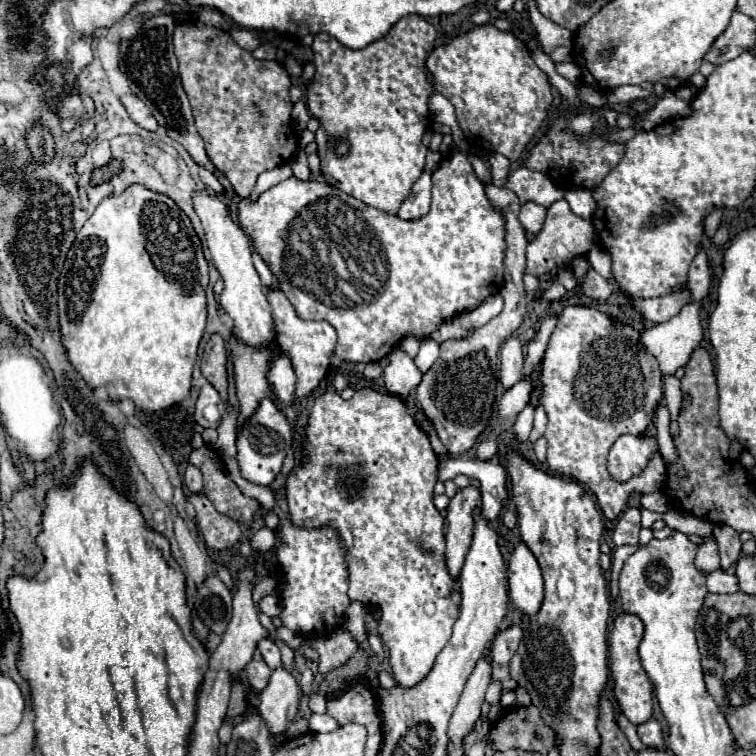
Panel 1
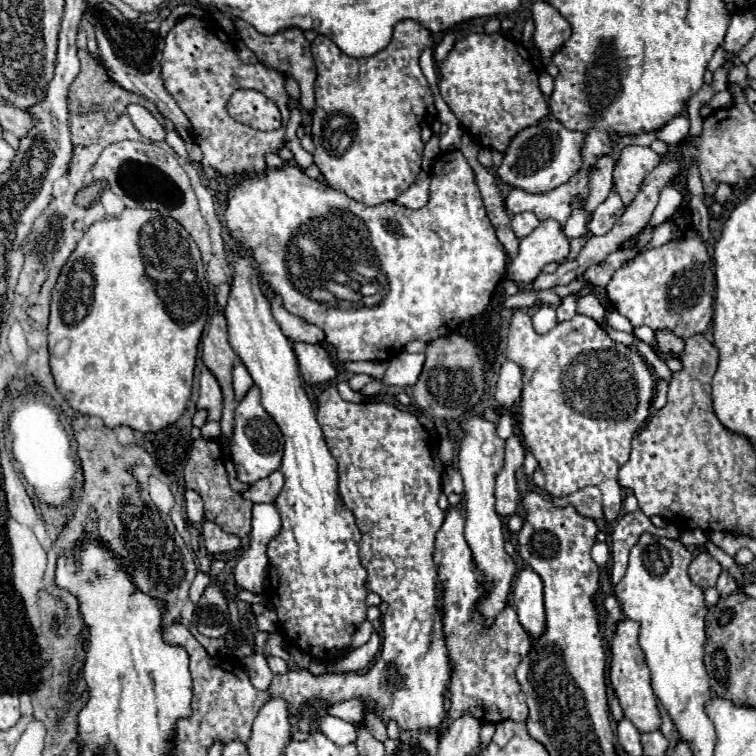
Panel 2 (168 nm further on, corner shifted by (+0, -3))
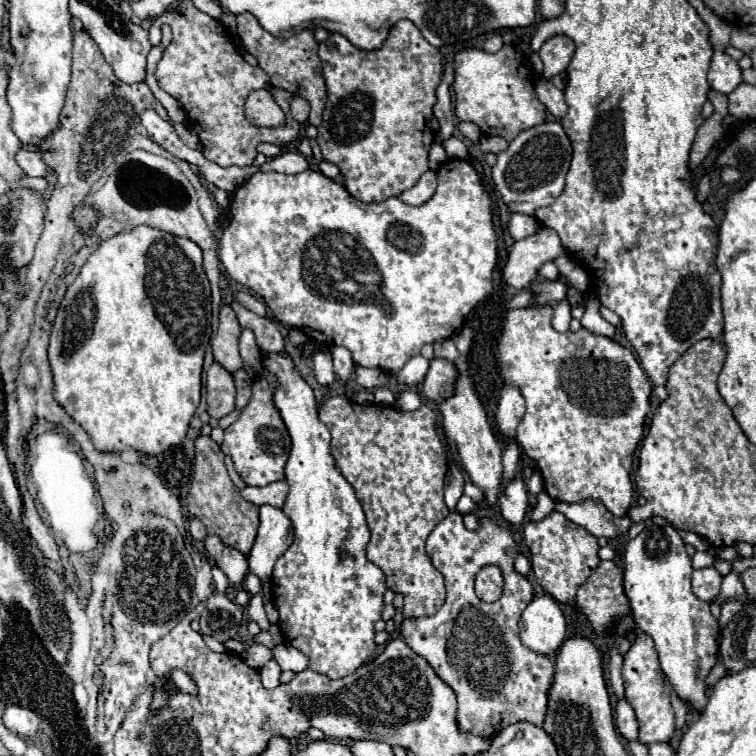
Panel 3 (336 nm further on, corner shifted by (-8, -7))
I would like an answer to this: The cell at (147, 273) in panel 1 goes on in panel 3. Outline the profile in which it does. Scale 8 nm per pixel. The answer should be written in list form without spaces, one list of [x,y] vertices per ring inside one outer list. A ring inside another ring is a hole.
[[[138,225],[130,231],[122,231],[102,241],[94,249],[94,253],[88,257],[82,271],[78,273],[74,283],[68,287],[60,303],[60,309],[52,327],[50,347],[48,347],[48,357],[50,357],[50,365],[54,373],[54,397],[70,413],[70,417],[84,431],[88,431],[90,439],[100,451],[124,451],[126,447],[134,447],[136,451],[146,455],[164,453],[166,449],[170,449],[172,445],[180,443],[186,437],[190,419],[196,413],[196,407],[200,403],[200,387],[202,387],[200,375],[202,375],[202,361],[204,361],[206,345],[210,341],[210,333],[212,333],[212,301],[210,301],[210,281],[202,267],[202,249],[186,237],[178,237],[150,225]]]

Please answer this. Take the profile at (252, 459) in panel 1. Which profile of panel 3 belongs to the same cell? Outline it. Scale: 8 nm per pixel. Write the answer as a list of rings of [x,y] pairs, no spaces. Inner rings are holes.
[[[266,379],[252,383],[252,399],[240,413],[238,421],[226,429],[226,437],[220,445],[224,455],[230,455],[242,481],[252,487],[264,487],[278,479],[284,479],[284,467],[290,455],[290,437],[278,409],[272,403],[272,389]]]

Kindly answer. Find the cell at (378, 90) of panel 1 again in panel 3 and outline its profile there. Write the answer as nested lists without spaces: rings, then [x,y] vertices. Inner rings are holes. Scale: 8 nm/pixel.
[[[398,21],[384,47],[376,51],[360,51],[338,33],[320,43],[320,61],[326,81],[326,109],[324,121],[318,127],[318,145],[324,161],[334,163],[342,177],[346,191],[364,203],[382,203],[390,197],[400,197],[402,191],[414,187],[428,167],[428,151],[434,141],[430,127],[433,106],[436,105],[436,87],[442,79],[442,55],[432,47],[412,21]]]

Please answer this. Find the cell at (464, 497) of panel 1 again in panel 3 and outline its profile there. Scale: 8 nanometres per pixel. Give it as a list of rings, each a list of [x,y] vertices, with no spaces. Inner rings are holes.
[[[452,511],[440,525],[434,527],[434,531],[428,537],[426,551],[434,563],[434,567],[444,575],[446,581],[446,603],[442,609],[432,617],[418,617],[418,619],[406,619],[402,621],[398,633],[406,639],[406,643],[422,657],[428,659],[428,663],[434,667],[434,671],[454,689],[458,699],[458,725],[462,731],[470,731],[480,737],[494,737],[500,729],[514,725],[518,721],[528,721],[534,725],[544,723],[546,715],[546,691],[552,683],[552,671],[554,665],[546,655],[534,653],[520,641],[520,615],[528,607],[528,603],[534,597],[532,585],[526,577],[516,575],[514,571],[514,559],[520,553],[518,543],[512,539],[512,533],[498,527],[490,519],[482,519],[478,531],[468,531],[462,523],[462,515],[458,511]],[[486,565],[496,565],[502,571],[504,577],[504,589],[502,597],[494,603],[484,603],[474,593],[474,579],[478,571]]]

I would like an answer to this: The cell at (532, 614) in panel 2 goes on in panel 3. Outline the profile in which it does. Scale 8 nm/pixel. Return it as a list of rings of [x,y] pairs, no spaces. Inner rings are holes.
[[[540,595],[524,609],[520,621],[522,643],[542,655],[558,651],[566,637],[566,619],[554,597]]]

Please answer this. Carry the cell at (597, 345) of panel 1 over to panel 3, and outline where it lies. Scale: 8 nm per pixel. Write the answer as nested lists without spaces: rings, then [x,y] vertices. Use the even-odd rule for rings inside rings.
[[[552,307],[510,309],[498,341],[498,363],[504,383],[520,387],[526,399],[526,415],[516,429],[516,443],[536,461],[544,477],[544,489],[554,501],[578,503],[584,499],[602,501],[616,517],[624,517],[632,505],[634,451],[644,435],[644,421],[650,415],[652,385],[632,349],[596,335],[588,329],[558,333],[550,325]]]

